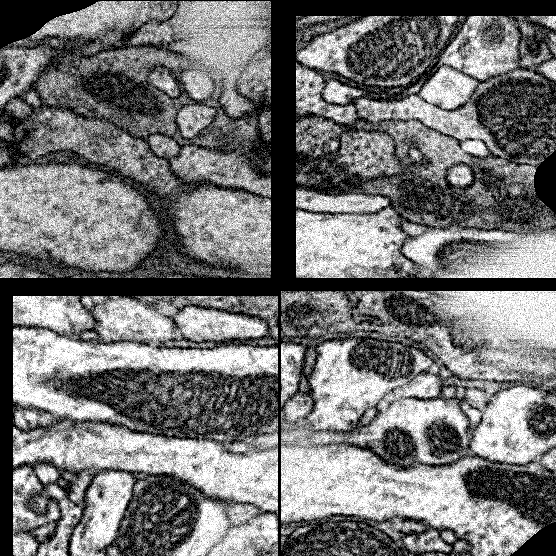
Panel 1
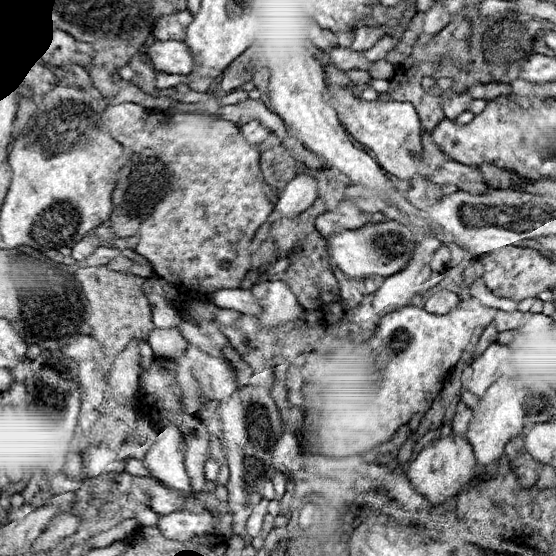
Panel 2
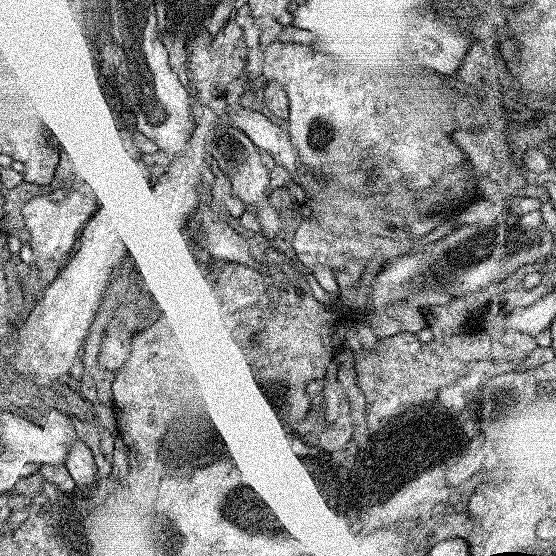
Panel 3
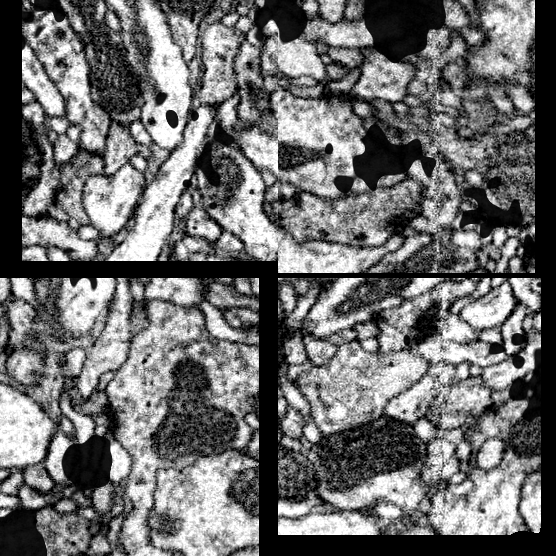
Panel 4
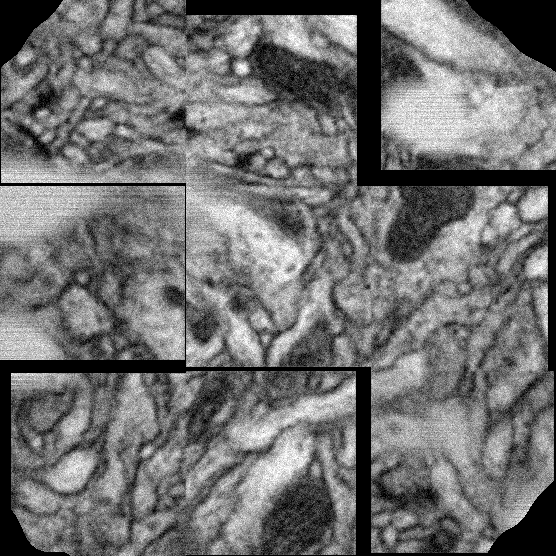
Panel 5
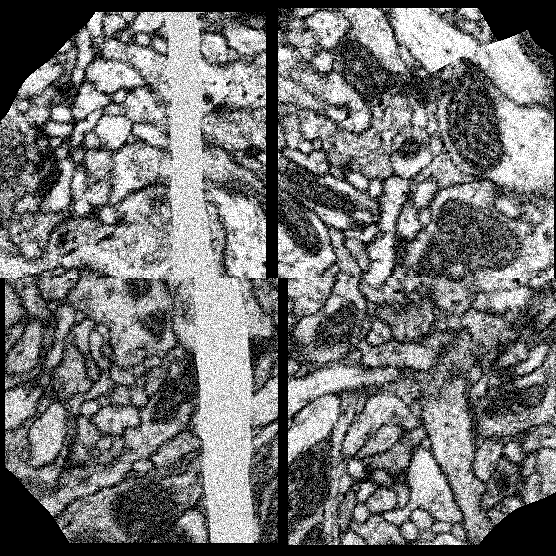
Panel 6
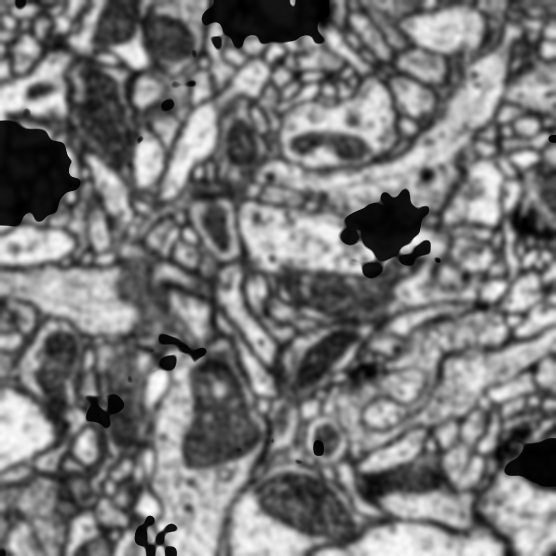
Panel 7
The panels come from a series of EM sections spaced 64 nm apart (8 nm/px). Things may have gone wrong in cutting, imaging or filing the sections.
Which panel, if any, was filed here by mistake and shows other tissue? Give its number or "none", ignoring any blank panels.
1

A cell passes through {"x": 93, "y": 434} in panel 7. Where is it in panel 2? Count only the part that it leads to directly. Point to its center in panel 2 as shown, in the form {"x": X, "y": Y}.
{"x": 170, "y": 57}

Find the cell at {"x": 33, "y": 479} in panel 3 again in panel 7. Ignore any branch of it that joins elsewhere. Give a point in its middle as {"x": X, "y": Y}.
{"x": 50, "y": 362}

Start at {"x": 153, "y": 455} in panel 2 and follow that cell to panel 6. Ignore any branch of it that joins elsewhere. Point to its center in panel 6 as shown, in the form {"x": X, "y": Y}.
{"x": 108, "y": 75}

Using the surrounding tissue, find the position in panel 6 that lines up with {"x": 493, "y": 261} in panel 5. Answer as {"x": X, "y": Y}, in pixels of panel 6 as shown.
{"x": 536, "y": 308}

